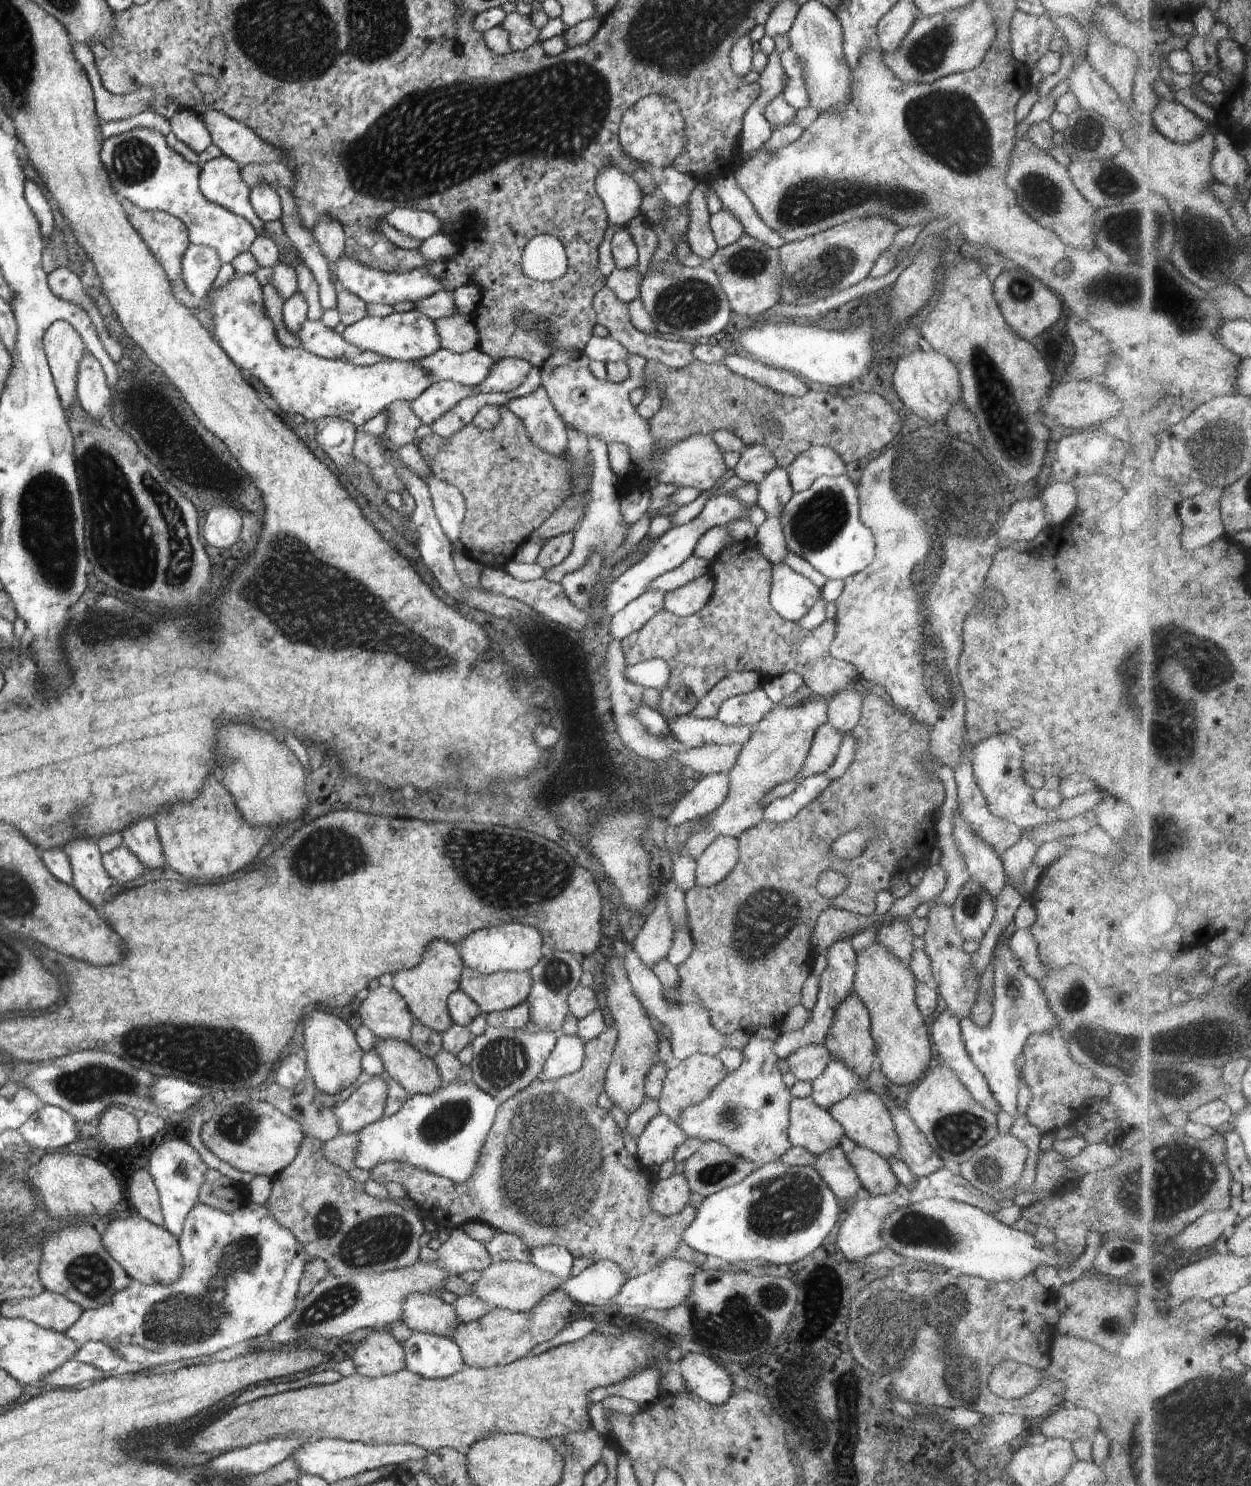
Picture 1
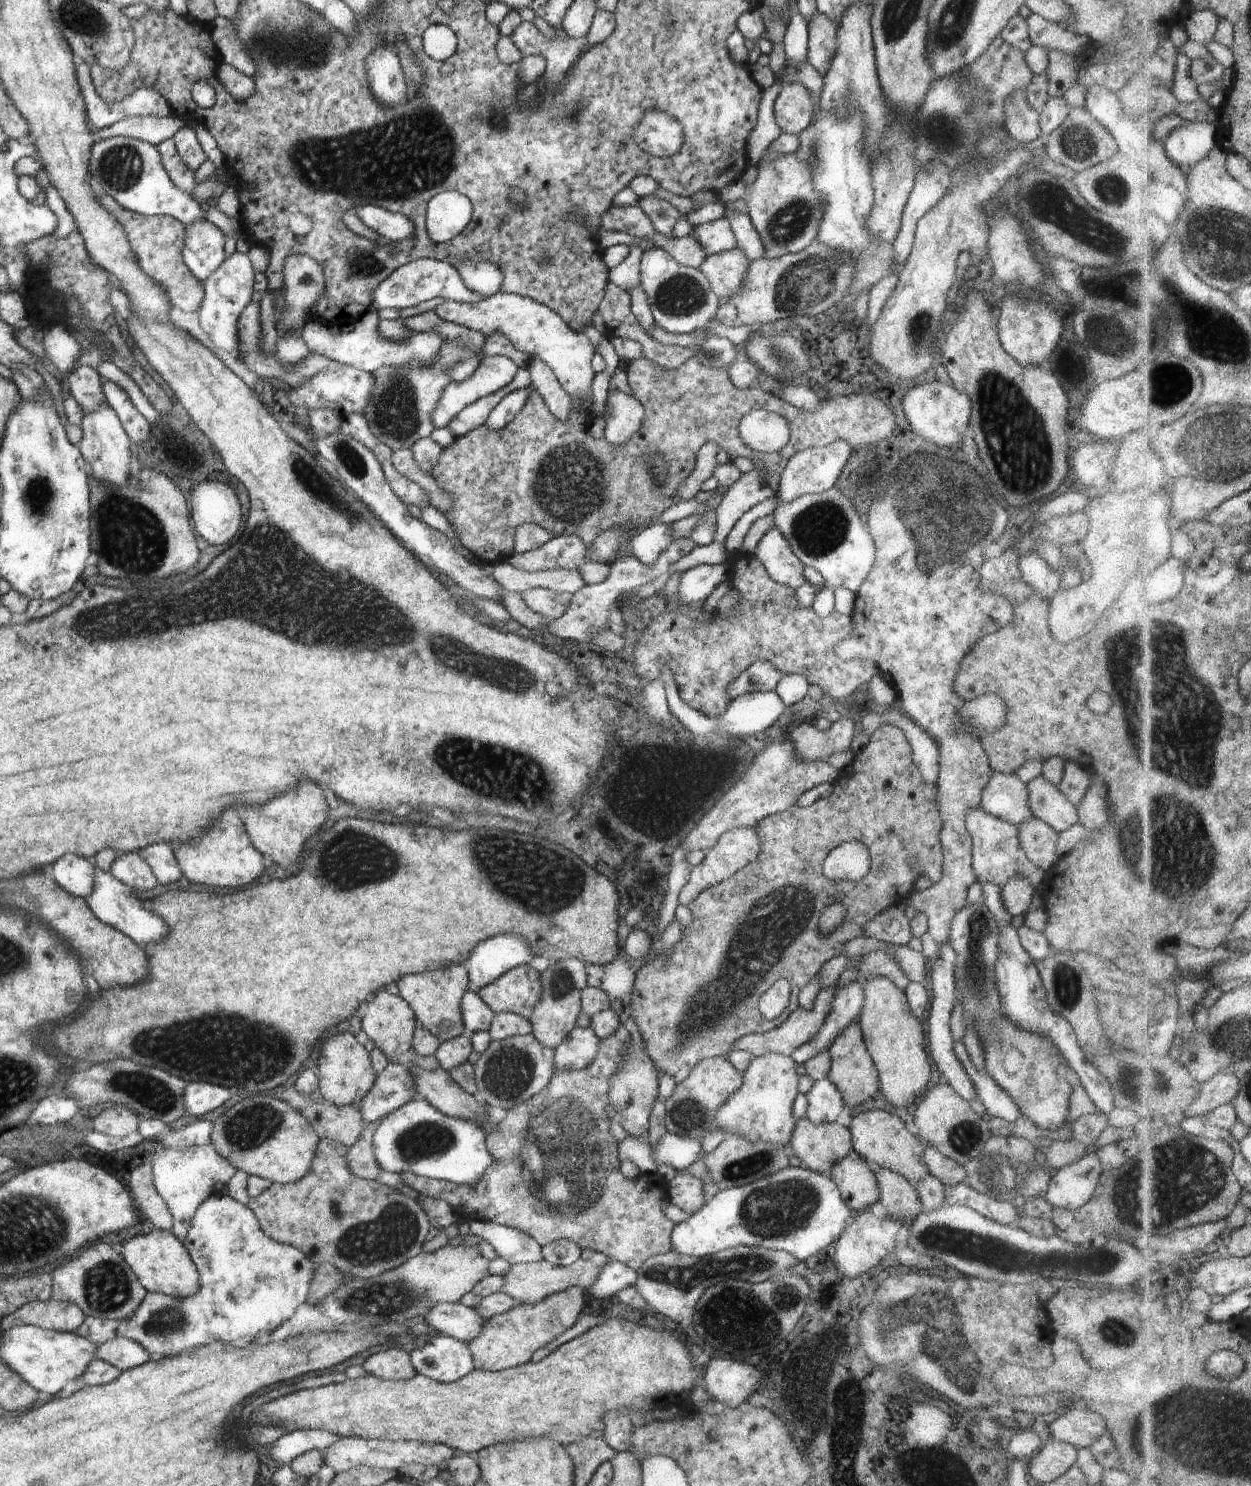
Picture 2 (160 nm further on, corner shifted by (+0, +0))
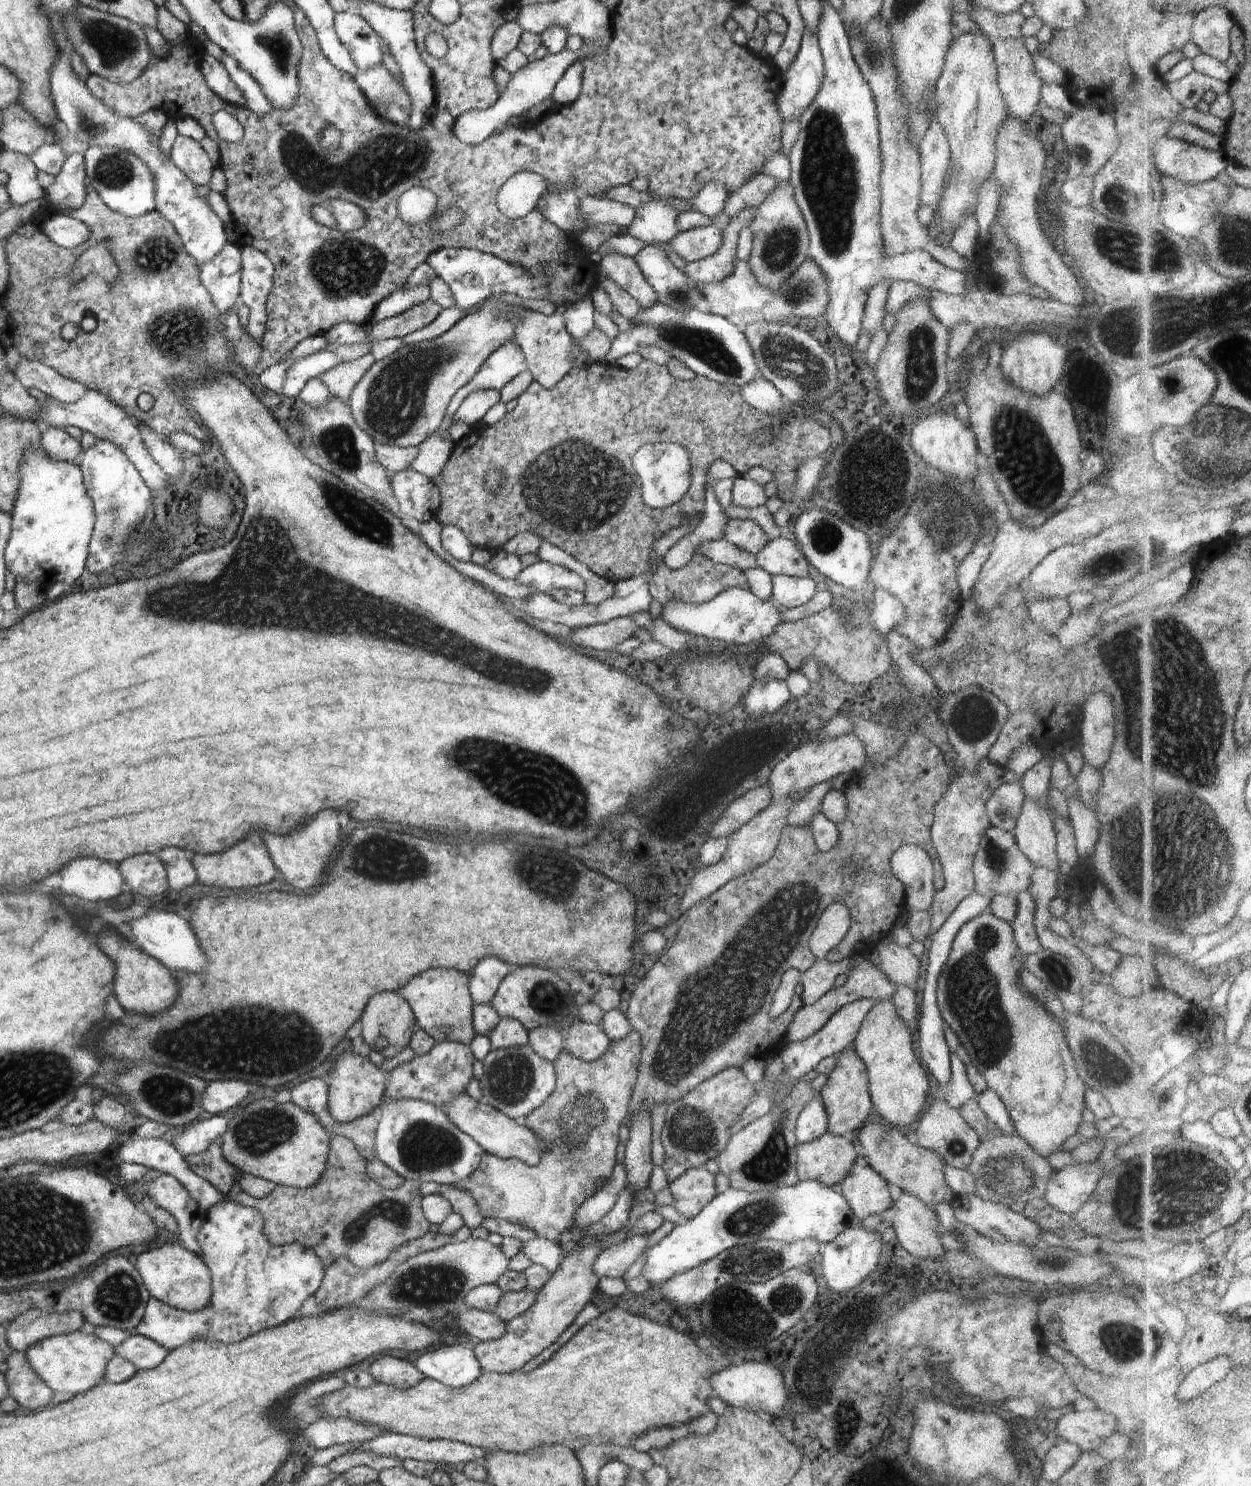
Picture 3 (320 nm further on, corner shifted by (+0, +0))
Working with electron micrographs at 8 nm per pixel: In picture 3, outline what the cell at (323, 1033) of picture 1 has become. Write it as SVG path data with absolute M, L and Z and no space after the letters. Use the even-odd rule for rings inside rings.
M351 1051L342 1054L328 1075L330 1085L327 1108L330 1118L338 1124L346 1124L366 1115L376 1115L382 1105L388 1081L388 1076L382 1072L368 1057L361 1057Z

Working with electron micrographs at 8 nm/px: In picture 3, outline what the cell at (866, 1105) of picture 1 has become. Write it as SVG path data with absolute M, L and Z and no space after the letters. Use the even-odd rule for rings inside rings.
M866 1122L857 1134L859 1153L866 1157L872 1167L887 1184L894 1184L921 1200L932 1210L938 1203L950 1203L955 1192L948 1186L944 1176L943 1158L934 1151L911 1144L902 1130L888 1124Z

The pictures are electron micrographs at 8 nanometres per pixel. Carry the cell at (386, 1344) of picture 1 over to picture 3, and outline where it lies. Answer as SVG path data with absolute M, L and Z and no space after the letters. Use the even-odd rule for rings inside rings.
M390 1355L374 1360L366 1372L374 1377L376 1383L392 1385L399 1389L410 1388L425 1379L424 1374L413 1363Z

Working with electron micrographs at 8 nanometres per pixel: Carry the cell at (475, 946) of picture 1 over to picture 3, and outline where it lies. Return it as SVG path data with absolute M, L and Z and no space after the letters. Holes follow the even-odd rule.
M497 956L483 958L468 974L469 993L474 1005L490 1005L505 976L512 971L506 961Z

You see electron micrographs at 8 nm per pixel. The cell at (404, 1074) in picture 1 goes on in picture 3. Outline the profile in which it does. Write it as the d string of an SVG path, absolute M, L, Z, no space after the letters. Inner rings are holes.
M468 1093L452 1099L448 1110L449 1119L464 1134L471 1136L489 1155L508 1160L516 1159L529 1167L537 1167L541 1155L547 1151L547 1144L528 1127L520 1126L514 1119L509 1119L503 1112L497 1111L484 1101L474 1100Z

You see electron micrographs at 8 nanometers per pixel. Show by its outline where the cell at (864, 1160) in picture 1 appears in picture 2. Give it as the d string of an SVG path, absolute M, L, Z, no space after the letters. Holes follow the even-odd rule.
M888 1169L875 1174L879 1188L879 1201L885 1206L892 1219L909 1226L923 1211L915 1186L903 1176Z

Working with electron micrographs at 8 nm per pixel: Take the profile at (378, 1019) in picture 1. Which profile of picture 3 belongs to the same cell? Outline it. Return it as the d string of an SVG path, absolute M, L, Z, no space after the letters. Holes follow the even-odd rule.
M397 991L381 992L369 998L360 1024L363 1042L372 1049L376 1049L375 1040L379 1036L388 1040L388 1047L381 1052L386 1059L408 1047L417 1029L410 1005Z

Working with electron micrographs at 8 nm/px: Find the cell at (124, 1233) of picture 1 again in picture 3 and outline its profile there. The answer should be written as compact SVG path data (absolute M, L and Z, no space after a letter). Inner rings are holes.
M167 1242L162 1248L154 1248L149 1252L137 1254L136 1260L136 1268L143 1283L155 1299L187 1313L200 1311L209 1305L212 1287L207 1264L204 1264L198 1255L186 1250L181 1244Z

